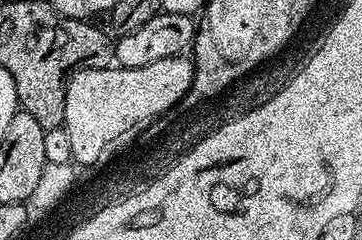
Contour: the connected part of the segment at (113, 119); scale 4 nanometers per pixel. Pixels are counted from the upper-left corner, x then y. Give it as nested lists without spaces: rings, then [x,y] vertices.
[[[188,55],[163,58],[163,62],[151,62],[151,66],[139,66],[138,68],[123,68],[110,66],[108,68],[82,67],[74,71],[69,77],[67,86],[67,102],[65,103],[65,128],[68,140],[71,142],[72,163],[88,164],[93,166],[99,155],[99,150],[110,141],[112,137],[118,137],[125,124],[133,124],[133,120],[142,120],[144,117],[154,119],[162,116],[168,108],[176,106],[183,94],[193,84],[193,62]]]

